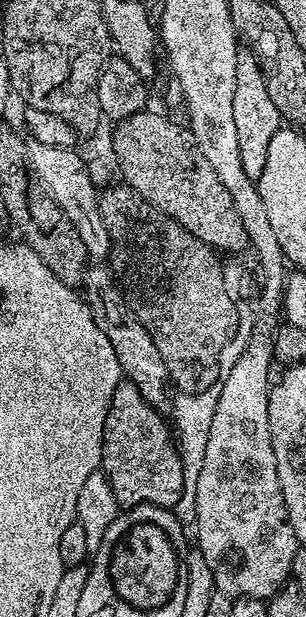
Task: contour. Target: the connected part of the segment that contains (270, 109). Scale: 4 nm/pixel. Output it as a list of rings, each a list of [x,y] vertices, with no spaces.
[[[240,50],[236,54],[236,73],[234,74],[234,126],[238,129],[238,152],[242,154],[242,170],[253,182],[262,178],[262,170],[266,170],[266,154],[270,150],[270,138],[282,127],[282,117],[278,106],[270,98],[266,90],[266,78],[258,66],[256,56],[251,50]]]

